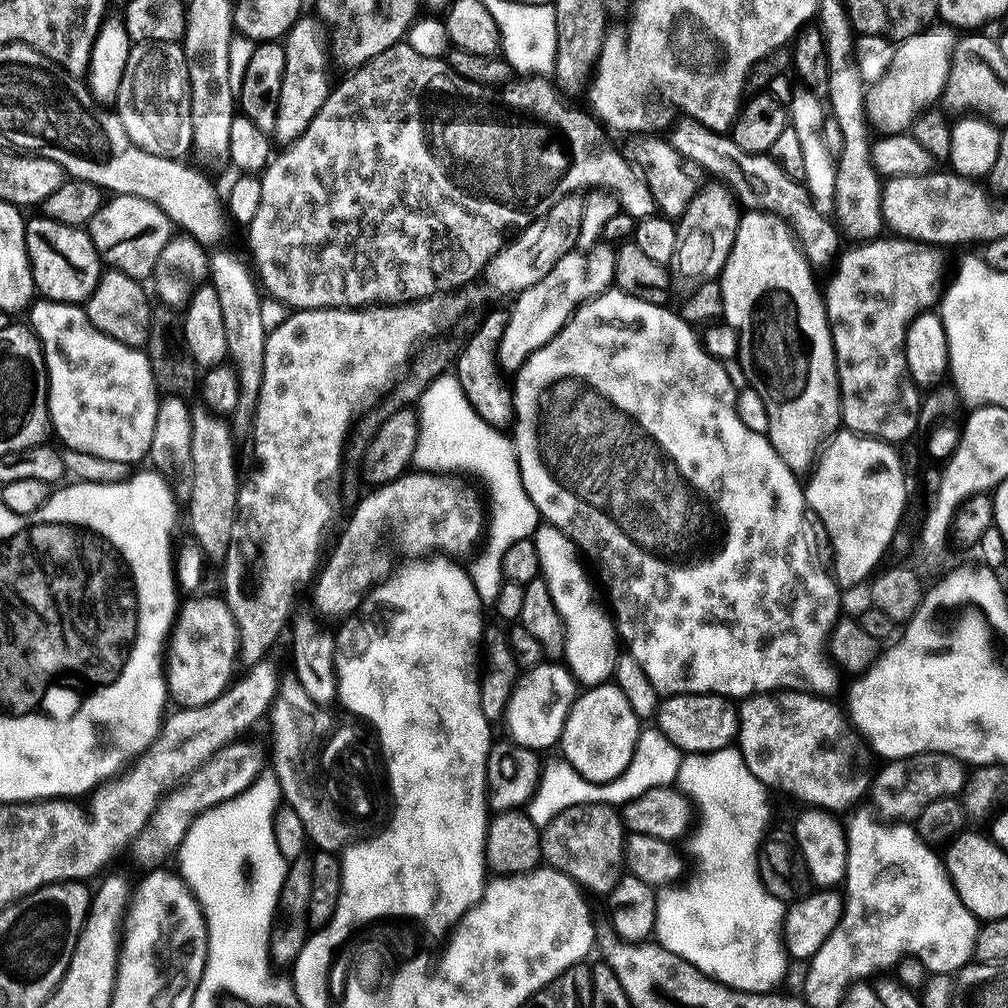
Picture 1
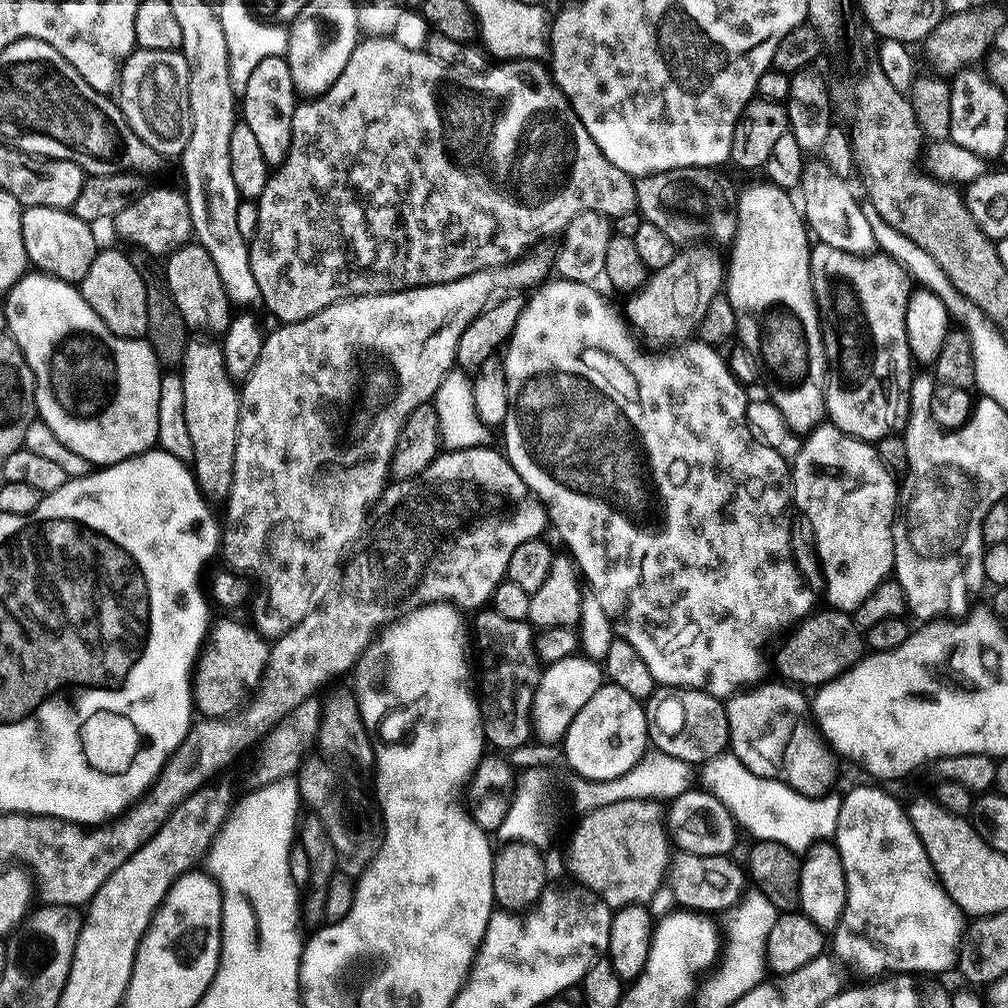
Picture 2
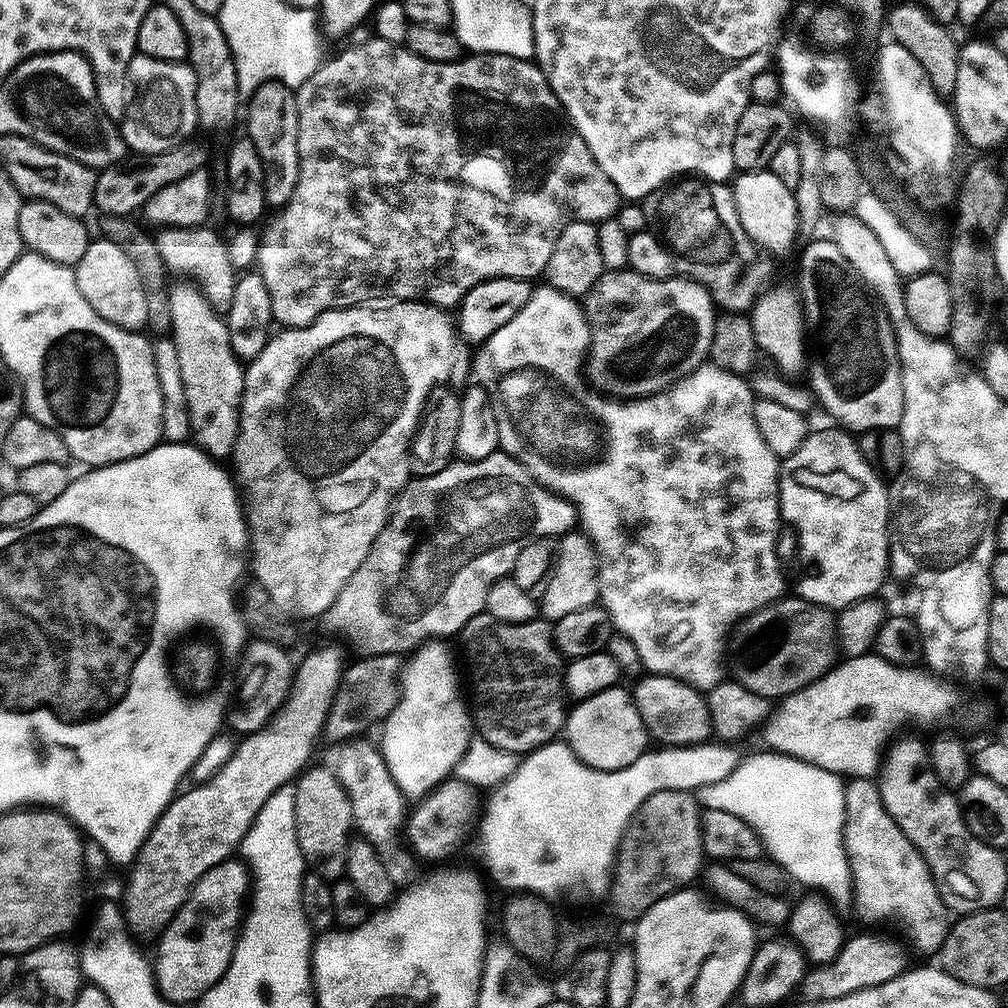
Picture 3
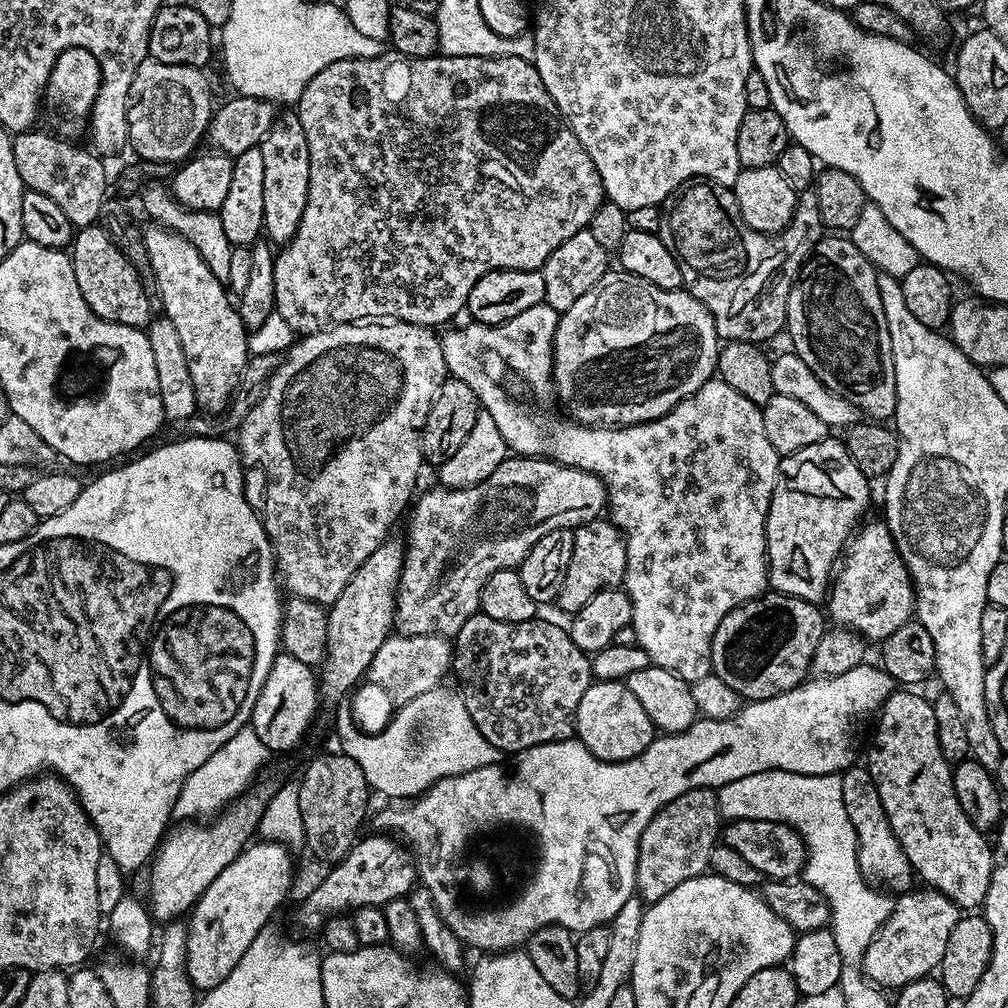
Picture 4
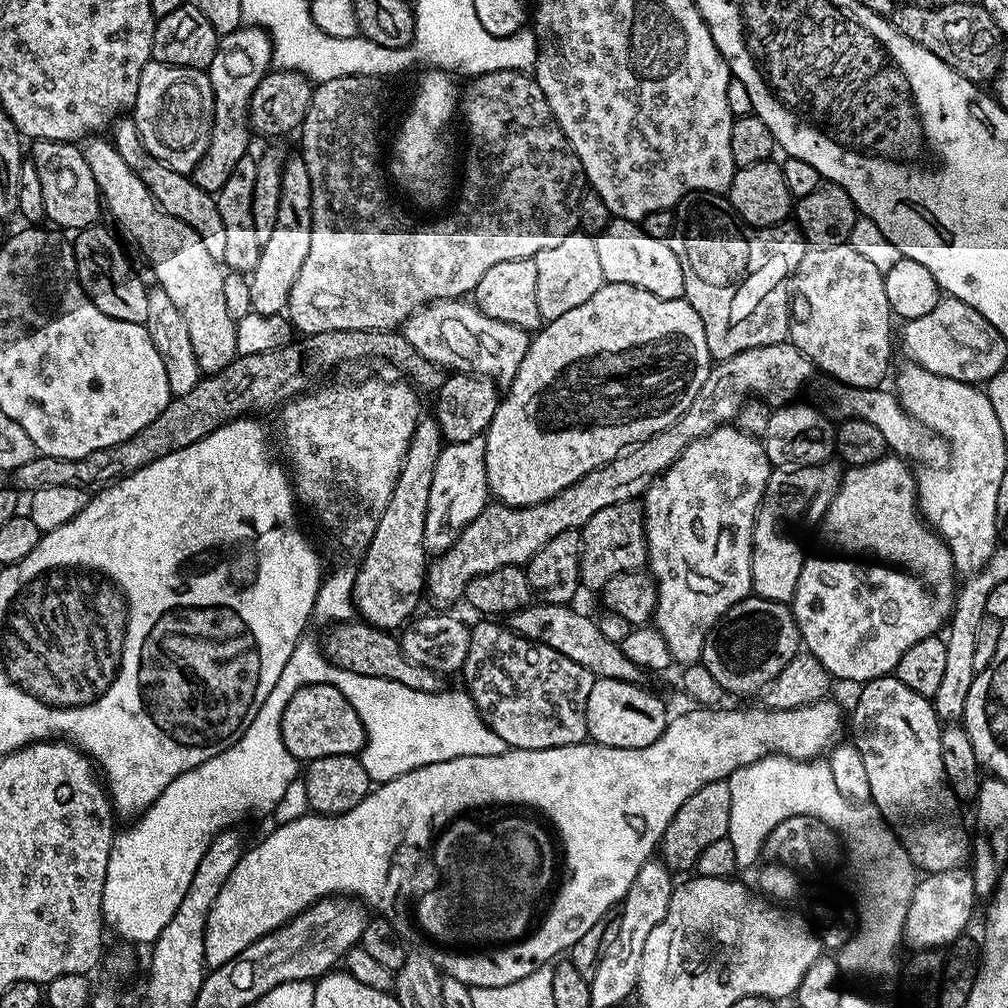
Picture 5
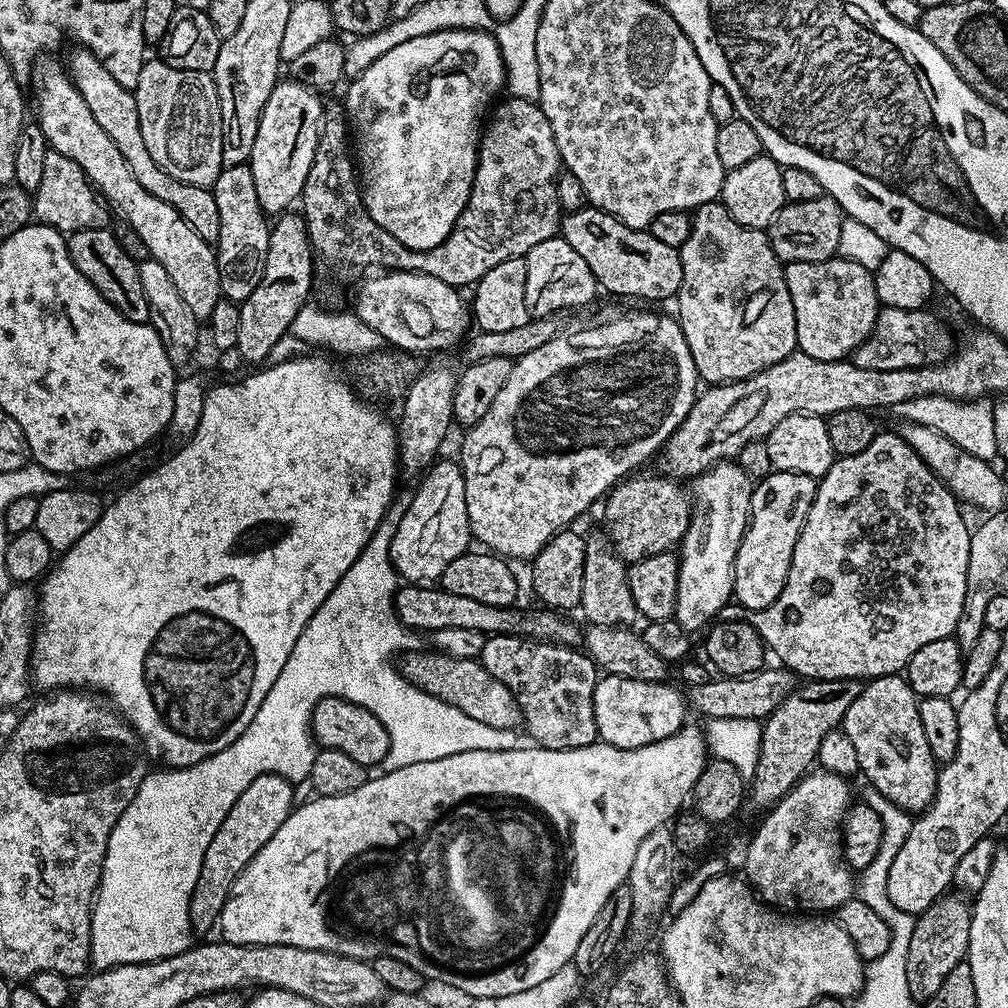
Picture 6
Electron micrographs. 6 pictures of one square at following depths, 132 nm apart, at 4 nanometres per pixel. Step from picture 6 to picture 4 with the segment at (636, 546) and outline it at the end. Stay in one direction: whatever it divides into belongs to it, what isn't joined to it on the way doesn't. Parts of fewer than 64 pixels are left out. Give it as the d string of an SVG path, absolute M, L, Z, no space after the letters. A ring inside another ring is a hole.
M608 518L585 520L574 531L574 550L570 554L570 566L566 566L566 578L564 587L558 590L555 603L565 614L571 614L582 610L594 594L598 594L603 588L616 586L624 579L626 570L626 546L624 535L616 529L616 525Z

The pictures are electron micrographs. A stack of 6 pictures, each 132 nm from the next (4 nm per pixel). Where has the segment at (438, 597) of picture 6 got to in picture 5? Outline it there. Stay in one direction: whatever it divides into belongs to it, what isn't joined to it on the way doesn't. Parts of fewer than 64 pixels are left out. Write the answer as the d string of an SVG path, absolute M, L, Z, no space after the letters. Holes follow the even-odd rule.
M533 602L522 610L511 613L507 617L506 624L522 638L550 646L558 650L558 654L566 654L570 662L578 662L578 666L586 666L586 670L590 670L593 677L640 684L642 669L634 666L634 662L630 662L630 658L622 654L619 643L607 640L599 630L595 619L591 620L586 613L575 612L574 609L575 607L566 604Z

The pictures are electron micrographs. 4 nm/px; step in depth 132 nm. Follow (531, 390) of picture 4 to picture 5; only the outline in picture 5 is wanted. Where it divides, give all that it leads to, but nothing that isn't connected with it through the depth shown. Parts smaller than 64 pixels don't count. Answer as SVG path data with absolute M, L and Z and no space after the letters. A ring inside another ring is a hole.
M437 300L426 304L402 325L402 335L430 362L440 364L445 370L471 372L474 376L486 376L496 381L497 385L511 384L526 350L530 336L525 329L510 322L498 322L482 314L475 303L459 300ZM721 426L714 429L713 432L708 432L705 436L698 437L694 442L690 442L686 446L686 450L682 450L682 454L678 454L678 458L673 464L658 478L654 478L652 485L644 491L642 497L644 537L648 543L646 568L656 579L656 589L658 590L654 627L660 631L662 638L666 638L666 646L670 646L670 654L677 665L687 666L701 663L700 655L704 649L708 631L720 621L722 614L726 614L726 610L730 610L730 606L746 599L752 592L752 531L756 525L756 513L760 511L760 502L764 498L764 491L773 471L774 465L768 461L766 450L759 439L744 433L737 426Z

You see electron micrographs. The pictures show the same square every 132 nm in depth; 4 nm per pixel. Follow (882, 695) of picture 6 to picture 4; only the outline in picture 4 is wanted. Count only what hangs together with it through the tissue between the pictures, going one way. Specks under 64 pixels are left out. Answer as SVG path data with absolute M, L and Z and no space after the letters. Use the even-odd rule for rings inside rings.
M893 690L886 702L880 707L878 721L880 729L872 736L872 745L868 748L866 767L871 772L878 798L886 810L893 834L898 838L913 873L924 879L929 888L946 894L961 910L976 910L983 905L990 890L990 878L994 863L994 848L989 837L980 832L966 818L962 806L958 806L958 794L954 794L952 781L953 765L942 754L938 746L938 726L934 722L932 700L919 696L916 690Z

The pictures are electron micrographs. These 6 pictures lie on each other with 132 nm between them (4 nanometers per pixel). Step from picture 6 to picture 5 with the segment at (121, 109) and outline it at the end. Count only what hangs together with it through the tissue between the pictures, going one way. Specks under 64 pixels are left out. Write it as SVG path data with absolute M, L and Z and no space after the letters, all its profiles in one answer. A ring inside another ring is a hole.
M131 115L117 116L111 125L111 132L110 142L118 150L118 154L122 154L122 162L126 162L126 166L130 166L130 170L134 170L134 174L138 174L142 182L146 182L146 190L150 190L152 197L159 202L160 209L190 225L198 238L202 238L206 251L216 260L223 261L226 254L226 226L222 226L222 214L218 214L215 195L199 188L192 181L191 175L170 170L170 166L151 156L140 140L138 126Z

